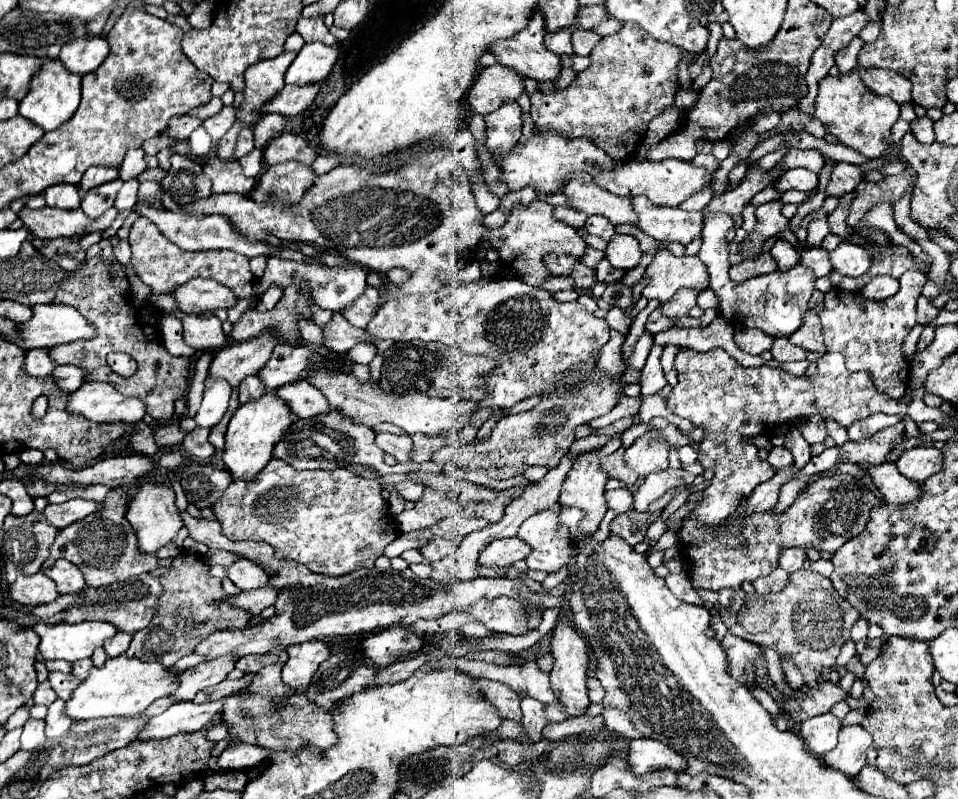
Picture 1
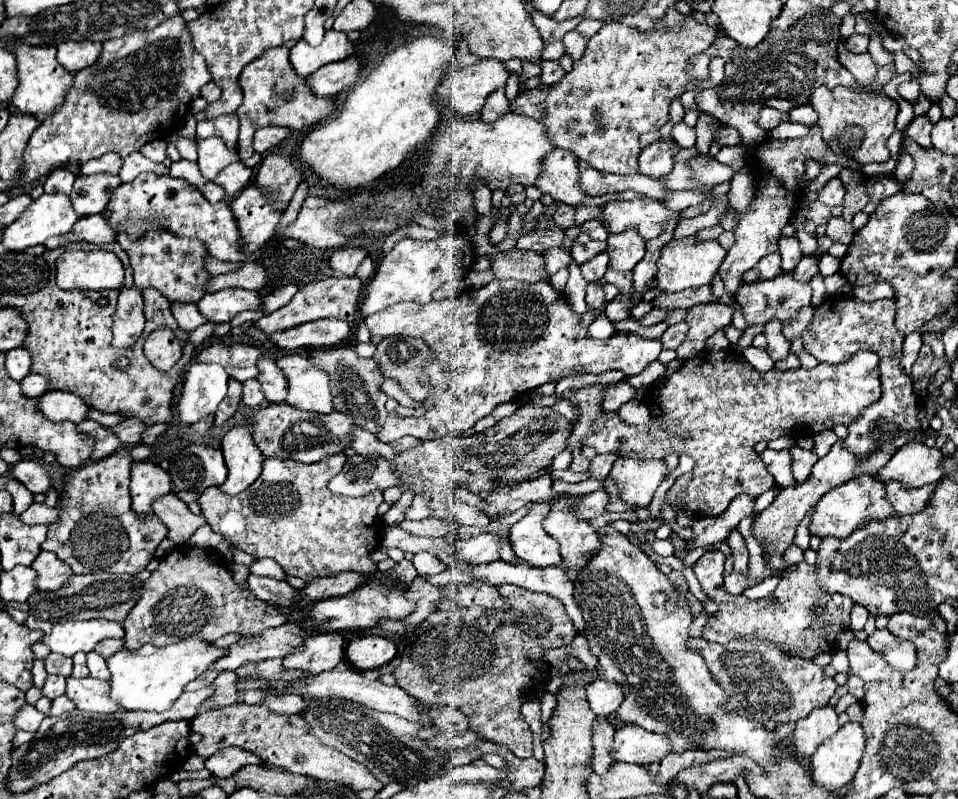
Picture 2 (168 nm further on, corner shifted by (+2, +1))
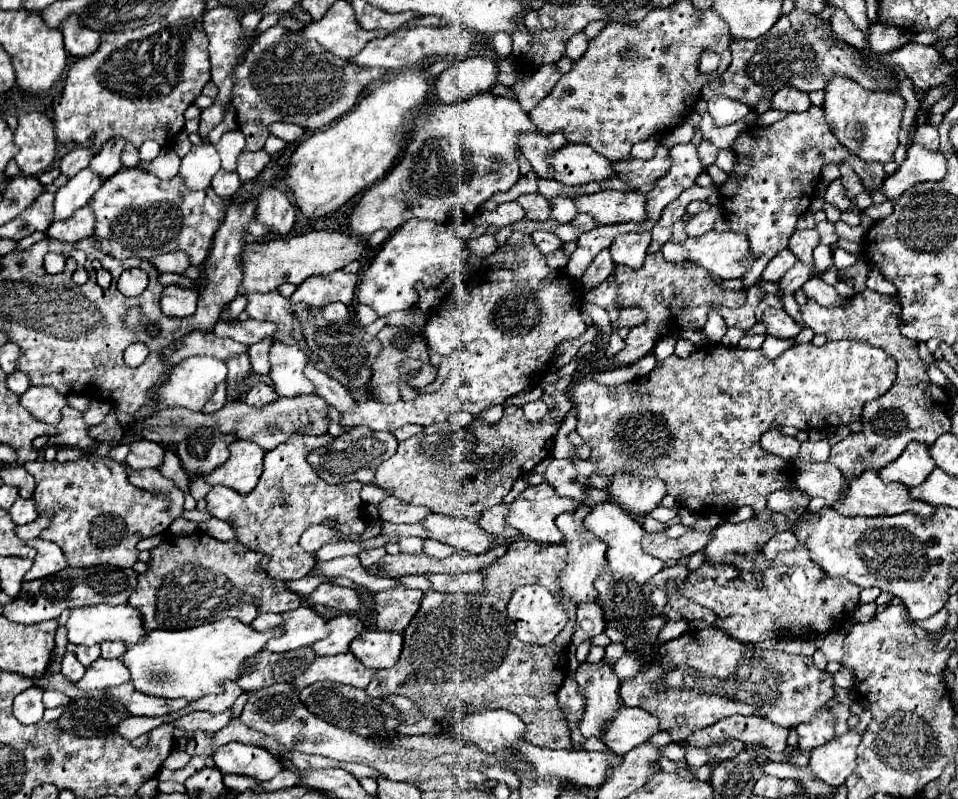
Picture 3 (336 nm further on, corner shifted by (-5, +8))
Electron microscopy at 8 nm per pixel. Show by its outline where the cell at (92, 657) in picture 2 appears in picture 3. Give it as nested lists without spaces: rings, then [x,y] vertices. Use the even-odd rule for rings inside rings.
[[[98,658],[84,674],[80,682],[76,682],[78,690],[90,692],[90,690],[104,690],[110,686],[118,686],[130,680],[128,668],[120,660],[106,660]]]

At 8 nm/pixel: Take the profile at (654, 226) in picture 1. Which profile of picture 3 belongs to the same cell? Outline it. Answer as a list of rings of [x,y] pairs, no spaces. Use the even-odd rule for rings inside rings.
[[[602,190],[590,196],[574,200],[578,212],[586,212],[596,218],[598,224],[622,224],[646,222],[646,196],[640,192],[618,192]]]

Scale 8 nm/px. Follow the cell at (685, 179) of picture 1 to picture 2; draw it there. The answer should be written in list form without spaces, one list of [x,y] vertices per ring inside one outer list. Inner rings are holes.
[[[579,161],[579,187],[587,195],[637,191],[637,193],[647,195],[651,199],[661,199],[661,197],[665,197],[669,193],[659,179],[651,179],[651,177],[645,177],[641,173],[635,173],[635,175],[613,175],[613,173],[597,171],[585,161]]]

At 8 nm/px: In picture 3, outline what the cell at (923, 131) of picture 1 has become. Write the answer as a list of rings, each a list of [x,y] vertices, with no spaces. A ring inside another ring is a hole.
[[[920,124],[916,126],[912,142],[926,146],[928,150],[938,150],[938,128],[932,124]]]

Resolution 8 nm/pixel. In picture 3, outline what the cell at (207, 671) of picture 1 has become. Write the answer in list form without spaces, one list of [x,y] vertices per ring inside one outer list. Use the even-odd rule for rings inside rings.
[[[308,606],[284,612],[280,630],[284,630],[284,634],[280,634],[280,638],[272,638],[272,642],[268,642],[264,650],[284,654],[302,646],[312,646],[328,634],[326,620],[320,614],[316,614],[314,608]]]

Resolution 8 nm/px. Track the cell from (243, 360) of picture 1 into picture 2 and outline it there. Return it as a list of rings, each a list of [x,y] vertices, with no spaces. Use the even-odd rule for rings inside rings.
[[[319,277],[309,283],[303,283],[299,287],[299,291],[295,293],[295,297],[285,307],[281,307],[269,315],[263,315],[255,325],[263,333],[273,333],[273,331],[283,331],[283,329],[307,323],[307,321],[325,319],[325,317],[335,317],[335,319],[343,319],[347,323],[355,323],[359,295],[361,295],[361,279],[357,279],[357,277]]]

